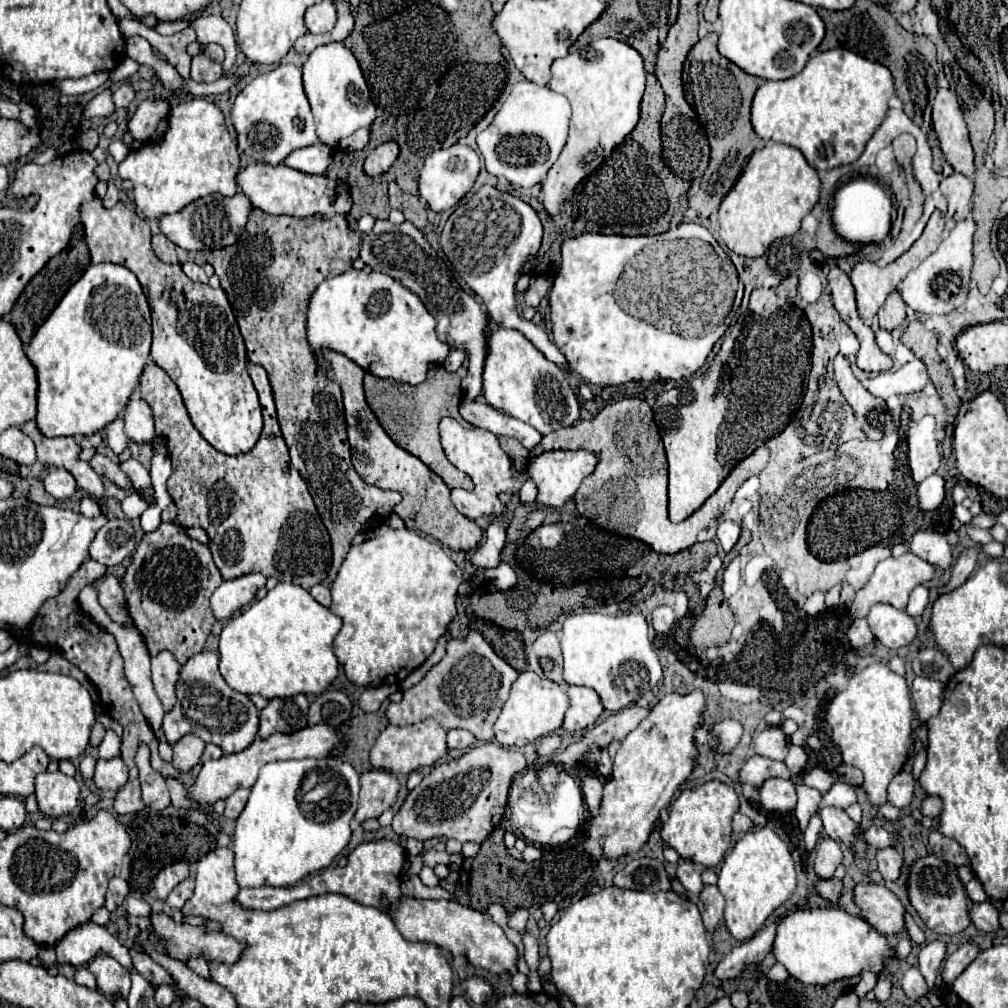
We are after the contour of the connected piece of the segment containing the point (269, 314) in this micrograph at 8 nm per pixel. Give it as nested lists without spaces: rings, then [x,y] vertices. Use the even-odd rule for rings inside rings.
[[[254,208],[246,232],[236,244],[220,250],[202,250],[194,256],[196,264],[208,262],[214,266],[236,314],[250,362],[264,366],[268,372],[292,466],[306,480],[330,534],[332,568],[322,582],[324,586],[334,582],[352,538],[380,526],[382,516],[386,520],[402,500],[398,492],[370,486],[356,474],[350,460],[340,386],[320,370],[306,336],[306,310],[312,292],[328,274],[336,276],[348,270],[352,254],[358,258],[360,244],[362,238],[350,230],[342,214],[328,220],[318,216],[292,218],[272,216]]]

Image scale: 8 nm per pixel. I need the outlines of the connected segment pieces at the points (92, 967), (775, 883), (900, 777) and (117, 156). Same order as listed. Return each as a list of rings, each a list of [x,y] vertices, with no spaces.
[[[100,954],[88,962],[88,970],[96,976],[98,990],[104,996],[114,994],[114,990],[122,990],[122,994],[130,992],[130,974],[128,970],[108,954]]]
[[[768,826],[742,836],[722,862],[718,888],[726,898],[724,920],[730,934],[736,940],[752,938],[764,926],[766,918],[796,890],[794,860],[786,842]]]
[[[912,756],[908,760],[908,764],[904,764],[904,768],[892,778],[890,786],[888,786],[888,804],[896,806],[896,808],[904,808],[910,804],[912,796],[914,796],[914,776],[912,776]]]
[[[114,140],[110,144],[108,152],[113,157],[113,159],[119,164],[119,162],[121,162],[128,156],[130,150],[124,145],[122,140]]]

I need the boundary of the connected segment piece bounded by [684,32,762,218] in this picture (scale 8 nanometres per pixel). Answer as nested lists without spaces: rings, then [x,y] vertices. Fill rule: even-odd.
[[[708,34],[700,38],[700,42],[690,50],[686,62],[684,62],[684,82],[686,82],[686,92],[688,100],[694,106],[698,118],[706,126],[708,140],[710,140],[710,164],[702,176],[700,192],[710,198],[710,202],[702,202],[698,198],[698,186],[692,184],[688,192],[688,204],[698,212],[700,218],[708,218],[712,212],[718,210],[722,198],[730,192],[734,182],[738,180],[746,158],[754,152],[756,144],[760,142],[758,134],[752,128],[750,122],[750,106],[754,92],[762,84],[762,78],[746,74],[742,68],[732,64],[728,58],[724,58],[718,48],[718,34]]]

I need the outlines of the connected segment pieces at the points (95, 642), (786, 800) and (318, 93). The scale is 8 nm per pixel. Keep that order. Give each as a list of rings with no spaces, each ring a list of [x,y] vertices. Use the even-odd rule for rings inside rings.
[[[86,560],[80,570],[76,570],[66,586],[66,590],[62,590],[62,594],[50,598],[44,602],[44,606],[40,608],[38,616],[34,618],[34,622],[30,624],[28,632],[18,632],[16,628],[10,628],[16,636],[22,636],[30,646],[56,646],[58,650],[64,650],[64,656],[74,664],[78,666],[90,680],[92,684],[100,690],[100,696],[102,696],[102,710],[106,712],[106,716],[114,718],[118,724],[122,724],[124,728],[124,736],[122,736],[122,758],[128,762],[130,766],[130,780],[128,784],[116,794],[114,798],[114,810],[118,814],[128,814],[128,812],[140,812],[144,810],[144,804],[142,804],[142,796],[140,796],[140,782],[138,782],[138,768],[132,764],[132,758],[136,754],[136,748],[140,742],[146,742],[152,750],[152,768],[158,770],[160,774],[166,774],[176,780],[180,780],[184,786],[192,786],[196,776],[198,776],[202,764],[198,764],[192,772],[188,774],[178,774],[178,770],[174,770],[174,766],[170,762],[164,762],[160,756],[158,756],[158,740],[156,736],[152,734],[152,728],[148,726],[146,718],[140,716],[142,712],[138,710],[138,702],[132,694],[132,688],[124,676],[124,660],[118,652],[118,646],[116,646],[116,638],[112,634],[108,634],[106,630],[102,630],[100,626],[96,626],[84,612],[80,612],[80,606],[78,606],[78,594],[80,590],[94,582],[94,570],[102,572],[100,576],[104,576],[106,572],[106,566],[96,562],[96,560]]]
[[[766,778],[758,786],[760,804],[770,812],[792,812],[796,806],[796,790],[792,780],[782,778]]]
[[[332,42],[332,44],[318,46],[308,56],[308,60],[304,62],[304,90],[306,90],[306,96],[310,100],[316,124],[318,124],[318,140],[322,144],[326,144],[326,146],[334,148],[340,140],[348,138],[358,128],[370,126],[374,122],[374,118],[376,118],[376,106],[374,106],[372,98],[370,98],[370,90],[368,90],[368,84],[366,84],[364,76],[362,76],[358,60],[354,58],[354,54],[350,54],[350,50],[346,50],[346,46],[342,42]]]

